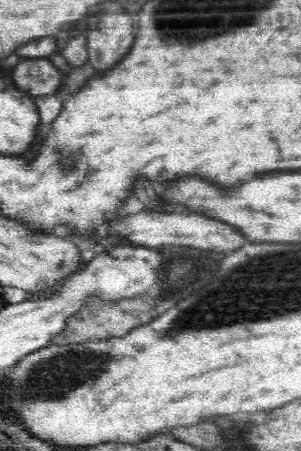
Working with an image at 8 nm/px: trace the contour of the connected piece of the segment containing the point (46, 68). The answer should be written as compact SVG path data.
M48 58L21 59L10 72L15 86L32 96L38 94L56 94L62 86L62 73Z

